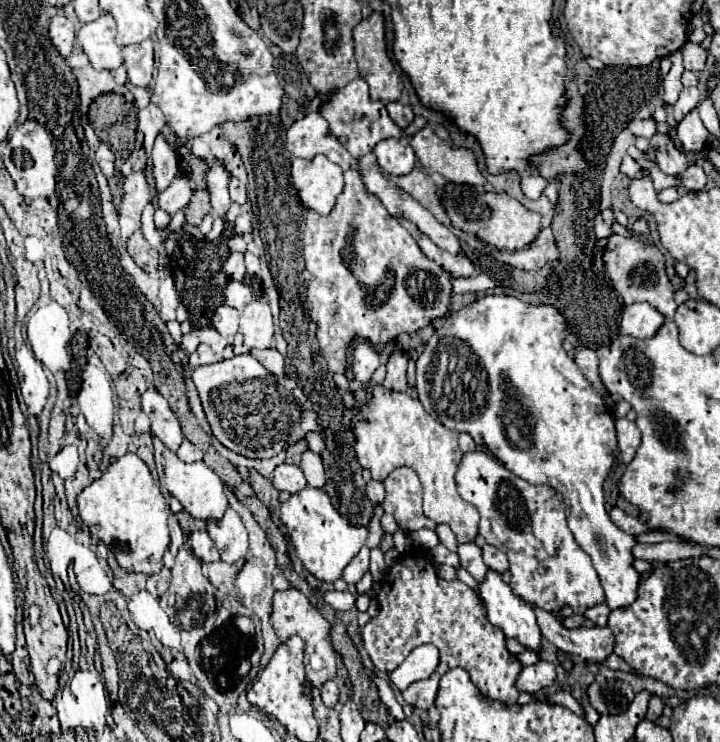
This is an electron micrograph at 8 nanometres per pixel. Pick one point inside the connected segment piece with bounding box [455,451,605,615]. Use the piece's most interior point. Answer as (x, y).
(550, 570)

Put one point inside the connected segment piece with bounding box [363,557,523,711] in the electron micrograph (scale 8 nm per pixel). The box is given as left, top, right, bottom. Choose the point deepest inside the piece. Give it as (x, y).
(416, 606)

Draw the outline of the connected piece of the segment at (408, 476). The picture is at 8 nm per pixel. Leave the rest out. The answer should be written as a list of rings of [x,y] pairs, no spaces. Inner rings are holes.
[[[409,467],[395,469],[385,479],[385,491],[387,491],[387,495],[385,495],[383,511],[395,515],[399,525],[405,531],[437,527],[429,517],[425,517],[425,513],[421,509],[421,483],[413,469],[409,469]]]

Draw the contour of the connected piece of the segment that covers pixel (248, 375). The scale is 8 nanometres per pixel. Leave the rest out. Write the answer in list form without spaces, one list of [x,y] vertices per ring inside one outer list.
[[[237,355],[213,365],[203,365],[193,369],[191,379],[197,385],[199,397],[213,435],[231,451],[249,459],[271,459],[285,451],[287,447],[305,439],[307,433],[325,435],[325,427],[319,423],[319,415],[313,411],[313,401],[309,401],[299,387],[299,383],[287,375],[273,375],[267,371],[253,355]]]

